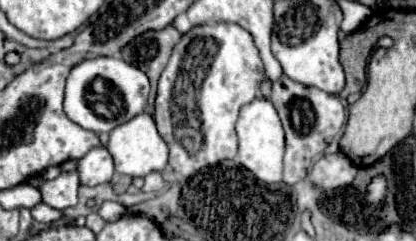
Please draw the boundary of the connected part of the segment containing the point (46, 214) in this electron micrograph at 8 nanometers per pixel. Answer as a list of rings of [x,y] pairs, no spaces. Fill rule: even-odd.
[[[39,203],[39,205],[35,205],[31,209],[31,215],[33,215],[35,221],[41,221],[41,223],[57,223],[63,217],[63,211],[53,209],[53,207],[45,205],[45,203]]]

